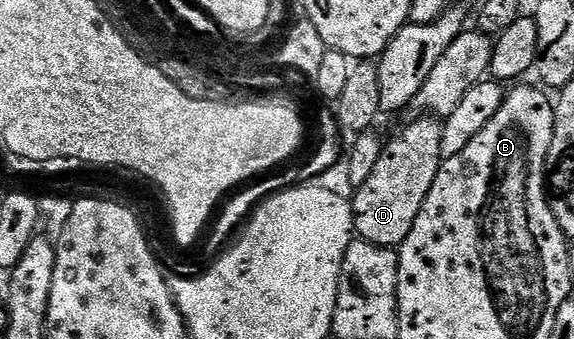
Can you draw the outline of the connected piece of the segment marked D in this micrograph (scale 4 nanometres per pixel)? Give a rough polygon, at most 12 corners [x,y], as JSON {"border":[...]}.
{"border":[[418,116],[353,191],[365,242],[401,246],[443,164]]}

